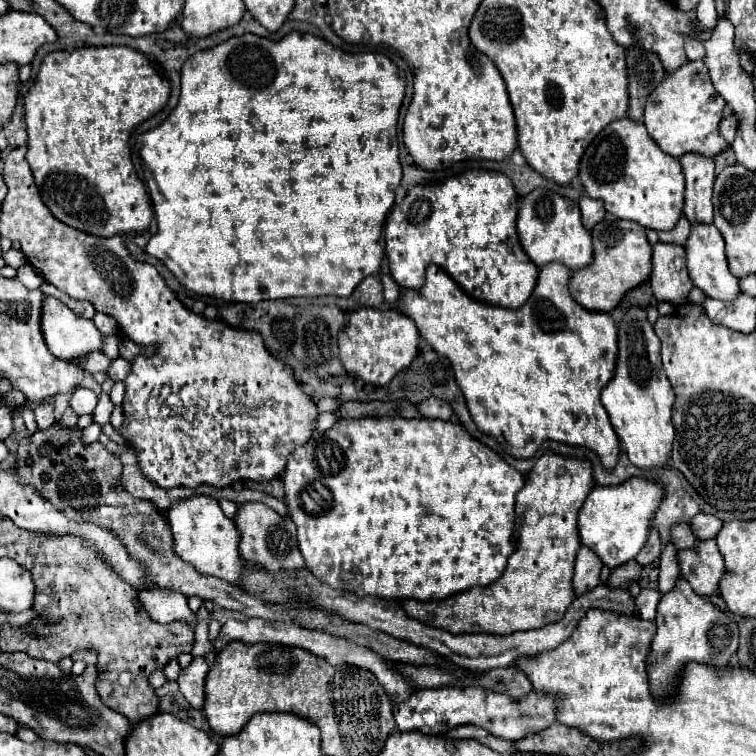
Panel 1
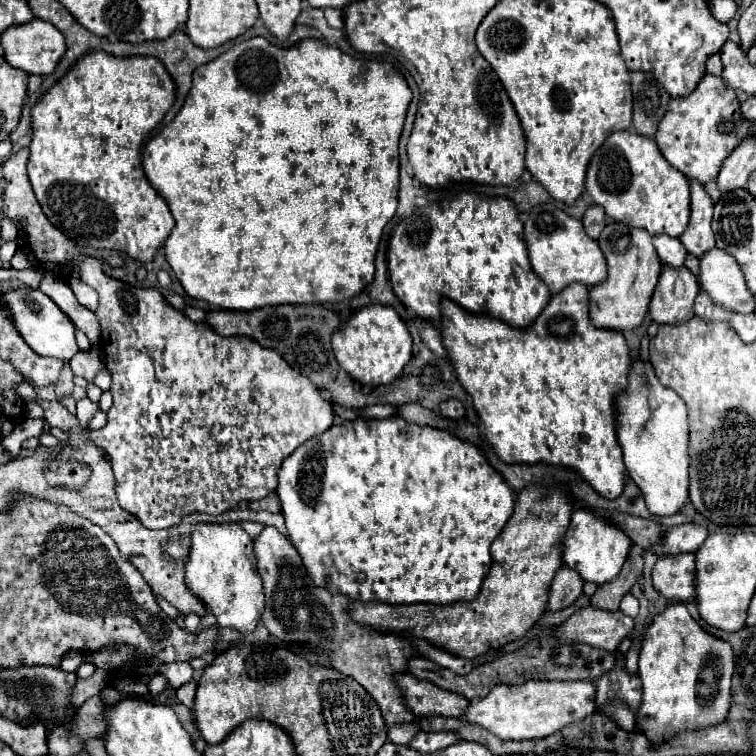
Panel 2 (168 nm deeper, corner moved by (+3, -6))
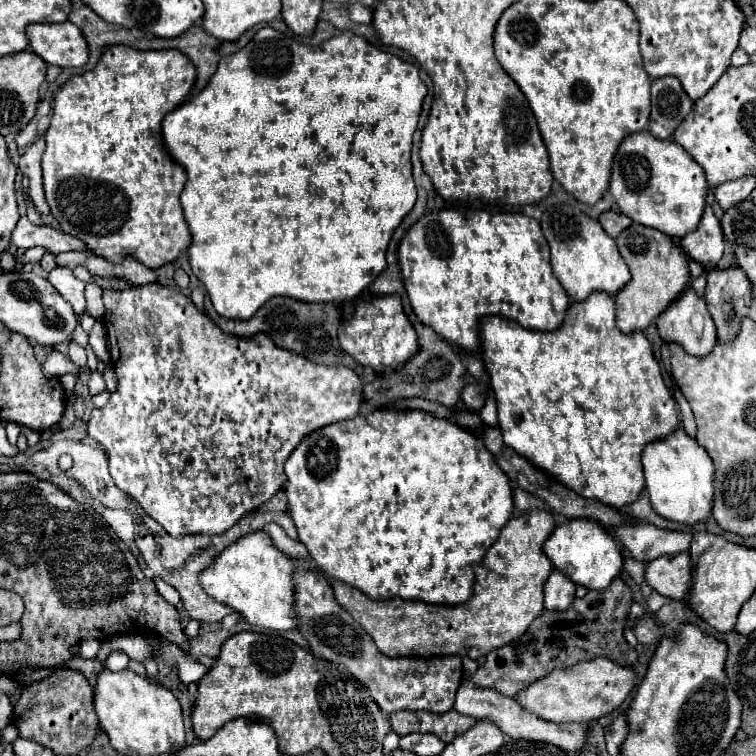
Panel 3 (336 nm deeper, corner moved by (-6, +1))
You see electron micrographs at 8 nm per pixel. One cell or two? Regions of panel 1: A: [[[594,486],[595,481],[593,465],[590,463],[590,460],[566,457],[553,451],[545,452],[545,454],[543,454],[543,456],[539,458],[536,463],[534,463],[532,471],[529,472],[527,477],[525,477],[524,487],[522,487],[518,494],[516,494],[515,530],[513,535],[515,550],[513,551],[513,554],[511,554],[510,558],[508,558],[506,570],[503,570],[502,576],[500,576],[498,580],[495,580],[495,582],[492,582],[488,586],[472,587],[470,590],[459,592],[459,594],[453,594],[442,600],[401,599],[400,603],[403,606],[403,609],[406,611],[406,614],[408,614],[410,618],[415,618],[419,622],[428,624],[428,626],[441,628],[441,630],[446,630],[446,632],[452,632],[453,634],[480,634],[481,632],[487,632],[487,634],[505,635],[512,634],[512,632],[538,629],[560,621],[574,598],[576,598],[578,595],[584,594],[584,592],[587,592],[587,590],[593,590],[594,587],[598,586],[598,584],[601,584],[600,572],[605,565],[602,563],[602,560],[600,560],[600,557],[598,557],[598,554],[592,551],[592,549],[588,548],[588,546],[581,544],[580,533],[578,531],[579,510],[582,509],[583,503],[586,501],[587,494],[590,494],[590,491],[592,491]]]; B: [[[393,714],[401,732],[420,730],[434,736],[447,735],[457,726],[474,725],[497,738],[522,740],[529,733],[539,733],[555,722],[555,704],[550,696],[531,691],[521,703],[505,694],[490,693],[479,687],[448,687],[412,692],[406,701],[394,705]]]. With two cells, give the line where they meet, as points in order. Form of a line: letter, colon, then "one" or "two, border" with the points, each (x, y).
A: two, border (583, 545), (577, 551), (574, 560), (572, 587), (576, 596)
B: one

